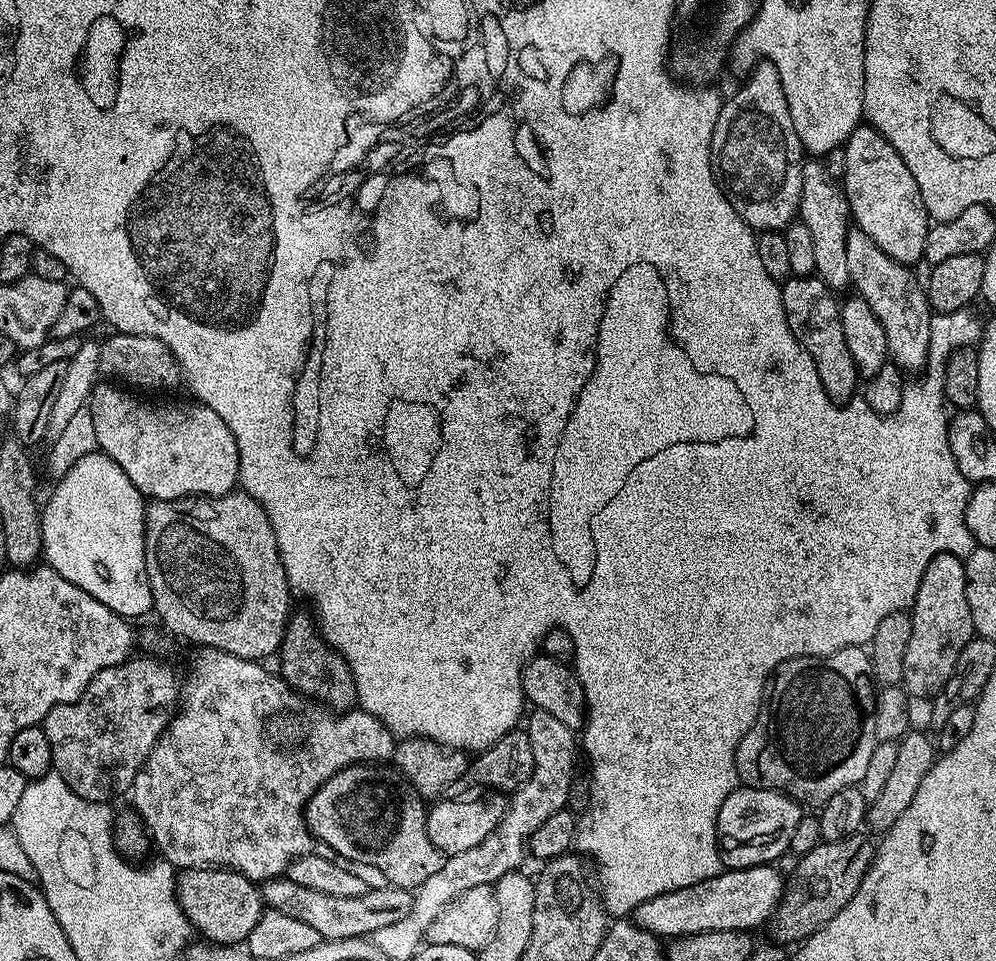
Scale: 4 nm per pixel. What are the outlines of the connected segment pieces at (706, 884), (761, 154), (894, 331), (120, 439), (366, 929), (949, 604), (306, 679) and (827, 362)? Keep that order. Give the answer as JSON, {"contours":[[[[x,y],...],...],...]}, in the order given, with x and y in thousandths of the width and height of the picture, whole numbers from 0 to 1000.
{"contours":[[[[759,899],[756,903],[725,905],[720,912],[697,918],[697,922],[685,922],[681,926],[669,926],[657,934],[640,942],[633,950],[637,960],[661,976],[678,976],[712,970],[713,968],[737,968],[751,970],[762,961],[770,963],[775,948],[781,943],[787,928],[788,913],[771,899]]],[[[764,61],[758,68],[759,72],[751,79],[751,84],[743,92],[740,100],[735,100],[726,105],[721,119],[721,127],[717,131],[717,144],[713,148],[713,156],[715,157],[715,179],[719,182],[719,187],[723,191],[724,198],[731,203],[733,214],[737,214],[737,219],[741,219],[741,223],[749,232],[752,233],[760,242],[765,241],[781,241],[791,236],[800,228],[803,219],[803,207],[805,206],[805,177],[809,159],[807,153],[803,150],[801,139],[797,135],[797,127],[793,127],[793,110],[789,110],[789,102],[785,94],[785,81],[781,81],[781,69],[777,69],[777,65]]],[[[852,236],[849,248],[849,270],[853,280],[854,299],[878,323],[886,343],[890,343],[890,360],[895,378],[905,385],[927,384],[934,364],[934,339],[938,328],[932,317],[929,297],[919,287],[913,276],[902,273],[878,253],[878,248],[864,237]]],[[[100,398],[93,404],[86,424],[92,429],[99,469],[114,477],[114,481],[118,481],[118,485],[127,489],[127,497],[135,502],[140,512],[153,520],[184,520],[186,516],[226,516],[238,507],[241,498],[239,460],[235,460],[231,443],[227,443],[227,439],[223,439],[223,435],[219,435],[215,427],[200,418],[152,420],[137,412],[140,411],[134,410],[128,403]]],[[[287,914],[264,917],[263,935],[269,945],[291,951],[291,955],[299,955],[299,959],[307,959],[307,964],[319,968],[322,979],[372,975],[378,968],[404,959],[404,955],[413,951],[416,940],[415,929],[409,924],[370,924],[367,930],[359,930],[359,934],[339,934],[336,930],[299,922],[299,918]]],[[[947,574],[934,581],[934,589],[926,597],[926,606],[922,606],[922,618],[914,634],[916,655],[914,668],[910,671],[910,689],[906,689],[906,709],[913,725],[932,724],[939,726],[950,714],[954,701],[958,701],[958,689],[962,689],[962,681],[966,681],[966,672],[978,664],[974,631],[970,626],[970,593],[965,580]]],[[[294,636],[289,643],[289,649],[285,652],[285,663],[281,669],[279,688],[279,702],[297,720],[302,720],[310,728],[316,728],[324,733],[326,737],[332,737],[334,741],[348,741],[358,736],[357,715],[355,714],[355,701],[339,681],[326,668],[321,661],[321,655],[314,642],[308,636]]],[[[816,285],[795,287],[786,292],[783,305],[785,318],[789,323],[789,335],[797,352],[809,364],[809,368],[817,373],[817,381],[821,381],[821,393],[825,393],[829,410],[839,420],[852,419],[860,411],[861,392],[857,373],[853,373],[853,364],[845,348],[843,316],[835,309],[838,308],[836,301],[831,300],[829,293],[825,293],[822,287]]]]}

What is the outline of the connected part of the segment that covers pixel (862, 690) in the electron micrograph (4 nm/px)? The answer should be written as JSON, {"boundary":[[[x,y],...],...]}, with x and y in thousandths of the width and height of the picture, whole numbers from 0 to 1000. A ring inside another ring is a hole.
{"boundary":[[[863,672],[846,674],[832,683],[802,683],[782,691],[775,698],[757,755],[743,770],[739,781],[740,809],[759,820],[755,822],[786,826],[818,839],[828,837],[841,822],[862,817],[882,773],[878,764],[881,717],[876,712],[876,685]]]}

